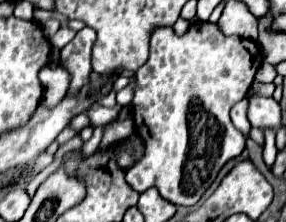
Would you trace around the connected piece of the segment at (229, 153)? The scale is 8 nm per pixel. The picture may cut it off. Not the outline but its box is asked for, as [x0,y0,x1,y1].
[126,23,262,205]

